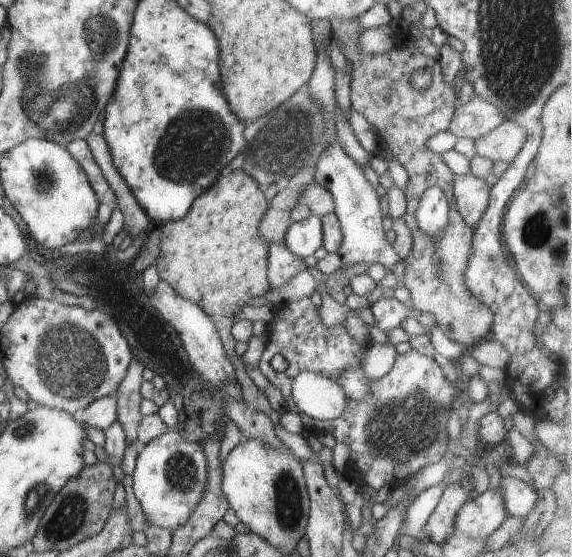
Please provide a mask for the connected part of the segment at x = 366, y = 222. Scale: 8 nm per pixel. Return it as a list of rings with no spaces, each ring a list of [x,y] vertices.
[[[337,136],[336,141],[323,153],[319,164],[316,164],[315,182],[325,186],[334,198],[336,204],[334,215],[338,218],[343,235],[339,250],[323,257],[318,261],[316,268],[327,275],[356,263],[369,265],[380,263],[389,272],[393,272],[401,257],[387,241],[381,216],[380,197],[375,187],[372,187],[365,178],[364,171],[340,147]]]

